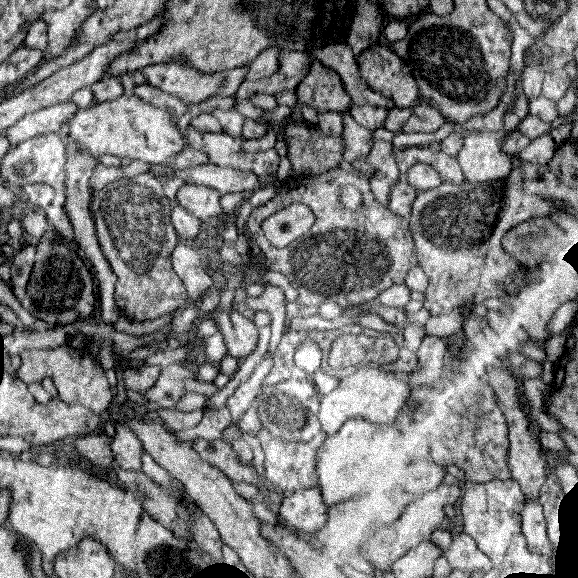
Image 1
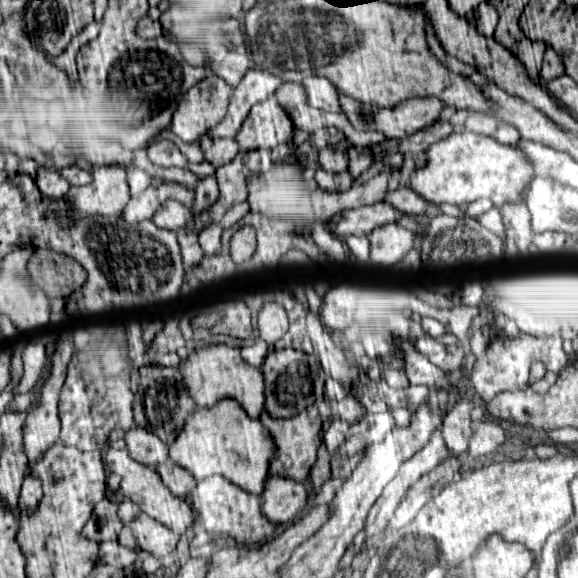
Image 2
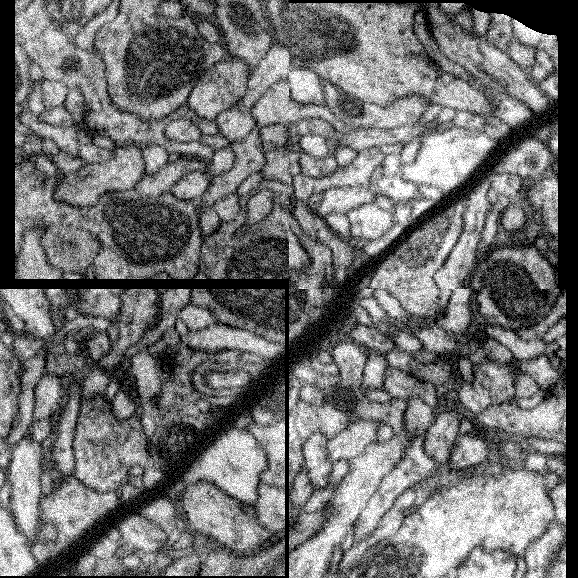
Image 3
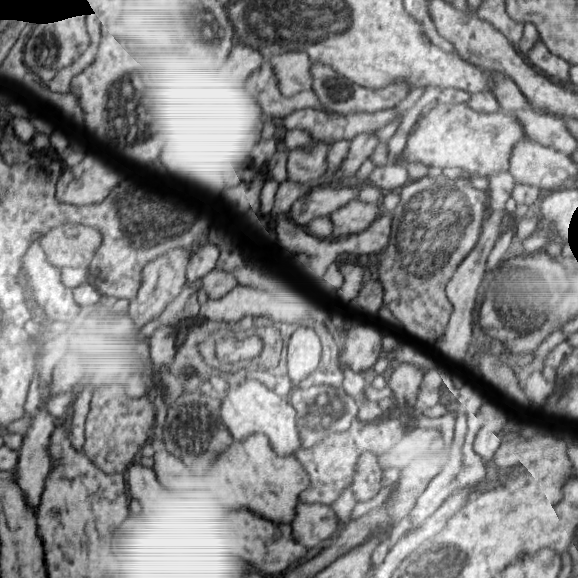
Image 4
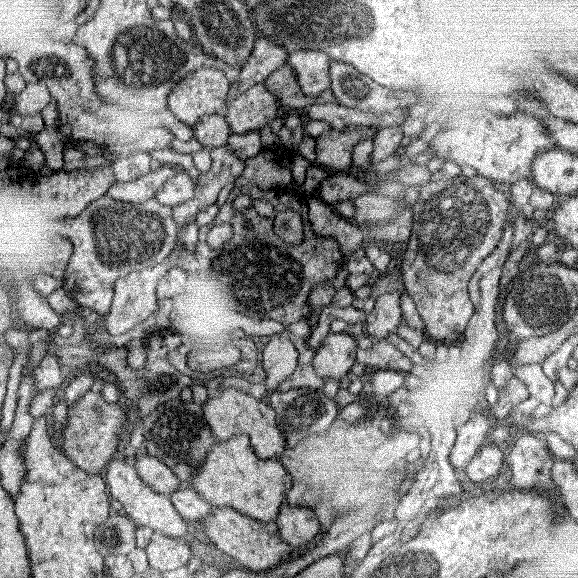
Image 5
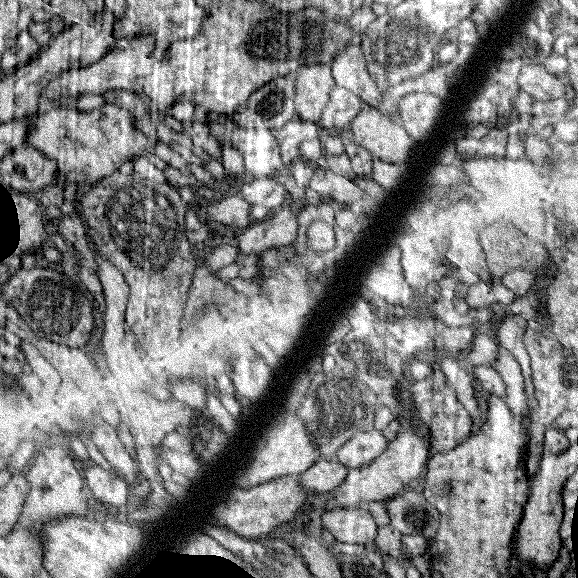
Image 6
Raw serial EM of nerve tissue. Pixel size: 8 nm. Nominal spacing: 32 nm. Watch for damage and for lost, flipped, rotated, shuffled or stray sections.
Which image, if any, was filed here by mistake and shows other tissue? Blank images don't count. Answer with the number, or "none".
none

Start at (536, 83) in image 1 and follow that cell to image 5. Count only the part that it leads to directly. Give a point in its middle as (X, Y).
(50, 116)

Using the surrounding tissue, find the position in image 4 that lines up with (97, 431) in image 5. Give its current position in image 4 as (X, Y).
(119, 427)

